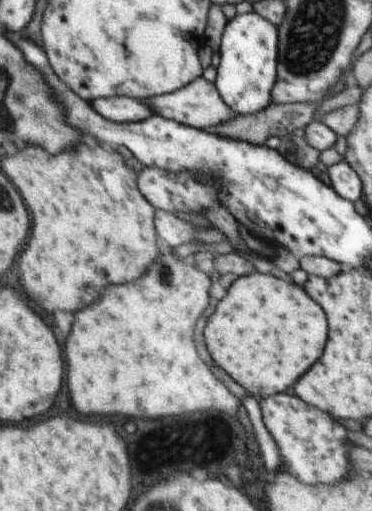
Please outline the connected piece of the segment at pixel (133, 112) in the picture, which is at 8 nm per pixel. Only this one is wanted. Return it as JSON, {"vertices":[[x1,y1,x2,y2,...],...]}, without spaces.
{"vertices":[[114,96,90,100,90,106,104,119,114,123,138,123,150,116,150,108,132,97]]}

